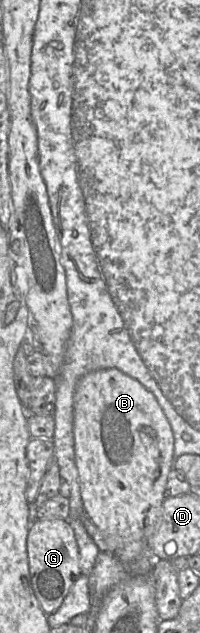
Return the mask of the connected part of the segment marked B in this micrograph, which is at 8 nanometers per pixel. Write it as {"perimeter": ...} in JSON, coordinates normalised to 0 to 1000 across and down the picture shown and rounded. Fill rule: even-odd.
{"perimeter":[[[510,583],[425,591],[390,603],[370,694],[415,806],[515,845],[615,853],[565,875],[640,893],[740,867],[740,850],[805,821],[825,769],[870,728],[855,673],[775,626],[710,607],[590,583]]]}

